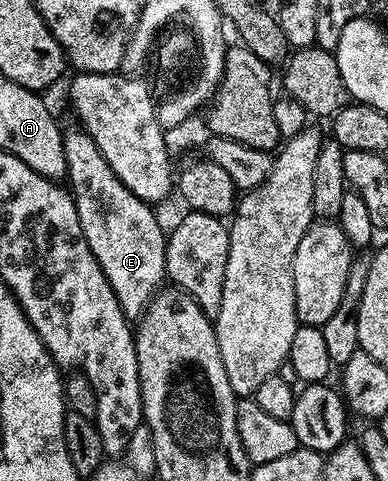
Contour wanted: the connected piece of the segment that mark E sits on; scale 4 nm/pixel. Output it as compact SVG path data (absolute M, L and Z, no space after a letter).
M67 128L62 134L65 180L70 181L68 192L74 199L76 215L80 215L84 239L88 239L88 247L92 247L92 255L96 255L96 263L123 315L127 319L141 318L166 277L167 230L162 230L157 215L150 210L153 208L120 183L116 171L100 155L100 147L96 147L85 129L73 128Z

